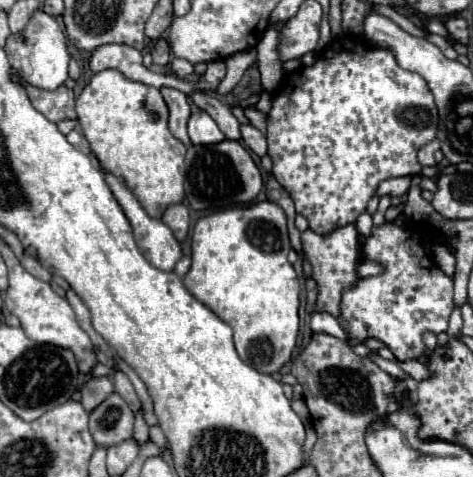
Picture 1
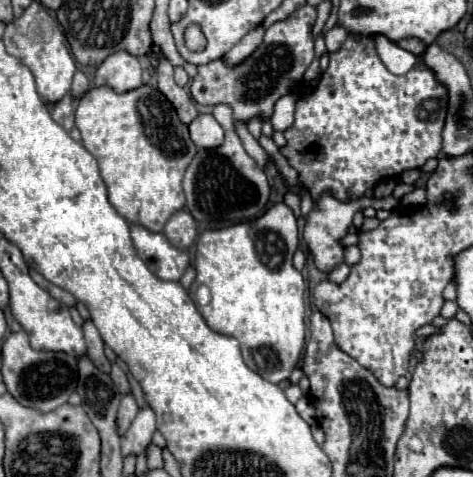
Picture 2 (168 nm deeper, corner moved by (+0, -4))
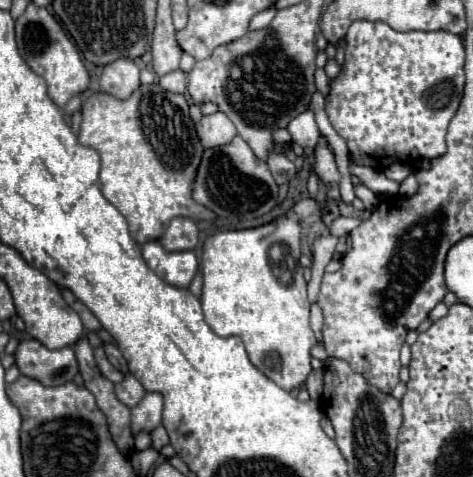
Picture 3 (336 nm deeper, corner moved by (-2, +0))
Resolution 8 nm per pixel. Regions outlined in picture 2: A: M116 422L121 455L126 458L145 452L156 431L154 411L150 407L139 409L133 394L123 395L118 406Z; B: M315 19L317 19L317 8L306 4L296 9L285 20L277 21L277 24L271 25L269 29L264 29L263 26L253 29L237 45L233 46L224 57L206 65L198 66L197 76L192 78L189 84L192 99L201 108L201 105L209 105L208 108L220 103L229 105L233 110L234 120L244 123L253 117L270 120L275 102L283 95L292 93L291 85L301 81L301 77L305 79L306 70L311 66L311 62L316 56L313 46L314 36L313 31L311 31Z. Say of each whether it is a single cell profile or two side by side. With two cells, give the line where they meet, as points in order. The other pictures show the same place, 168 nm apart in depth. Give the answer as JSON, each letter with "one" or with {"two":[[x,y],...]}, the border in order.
{"A":{"two":[[140,409],[130,422],[127,430],[120,436]]},"B":{"two":[[266,29],[262,41],[241,62],[229,66],[222,58]]}}

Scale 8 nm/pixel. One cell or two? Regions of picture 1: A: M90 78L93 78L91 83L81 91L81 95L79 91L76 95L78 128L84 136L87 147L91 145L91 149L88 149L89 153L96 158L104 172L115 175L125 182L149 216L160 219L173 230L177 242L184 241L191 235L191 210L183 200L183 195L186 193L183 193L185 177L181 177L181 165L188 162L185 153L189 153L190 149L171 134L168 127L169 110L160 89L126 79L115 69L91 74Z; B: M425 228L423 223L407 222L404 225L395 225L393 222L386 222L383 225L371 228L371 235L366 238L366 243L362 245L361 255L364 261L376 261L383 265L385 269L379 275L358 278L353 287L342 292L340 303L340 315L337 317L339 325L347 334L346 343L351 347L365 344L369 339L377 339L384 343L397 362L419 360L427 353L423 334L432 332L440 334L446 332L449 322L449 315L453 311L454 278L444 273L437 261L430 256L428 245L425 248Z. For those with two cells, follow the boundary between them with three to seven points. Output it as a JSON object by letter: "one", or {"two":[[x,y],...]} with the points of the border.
{"A":{"two":[[184,203],[172,204],[162,214],[160,220]]},"B":"one"}

